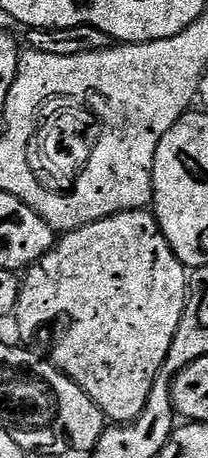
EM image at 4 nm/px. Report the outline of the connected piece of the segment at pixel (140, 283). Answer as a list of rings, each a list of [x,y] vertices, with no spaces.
[[[146,210],[121,212],[115,216],[104,218],[100,222],[92,222],[82,228],[75,228],[74,231],[65,233],[48,254],[44,254],[35,264],[25,269],[18,290],[16,317],[18,316],[18,328],[22,332],[28,331],[29,328],[42,328],[45,324],[54,324],[55,330],[58,331],[58,337],[54,340],[53,367],[64,375],[72,377],[86,391],[88,398],[92,398],[92,402],[96,402],[96,406],[100,406],[107,421],[121,426],[140,418],[140,414],[148,402],[148,394],[152,394],[152,386],[156,382],[158,373],[166,365],[166,355],[170,353],[174,335],[180,326],[180,318],[186,309],[187,295],[188,269],[185,264],[178,261],[176,254],[168,246],[158,225],[158,219]]]

